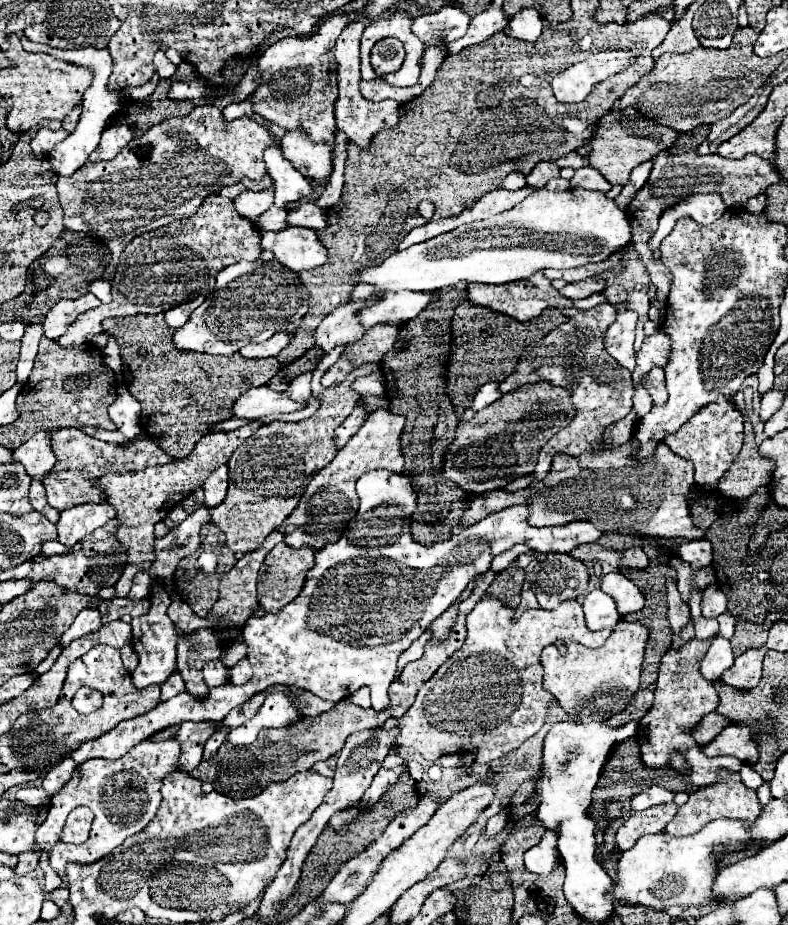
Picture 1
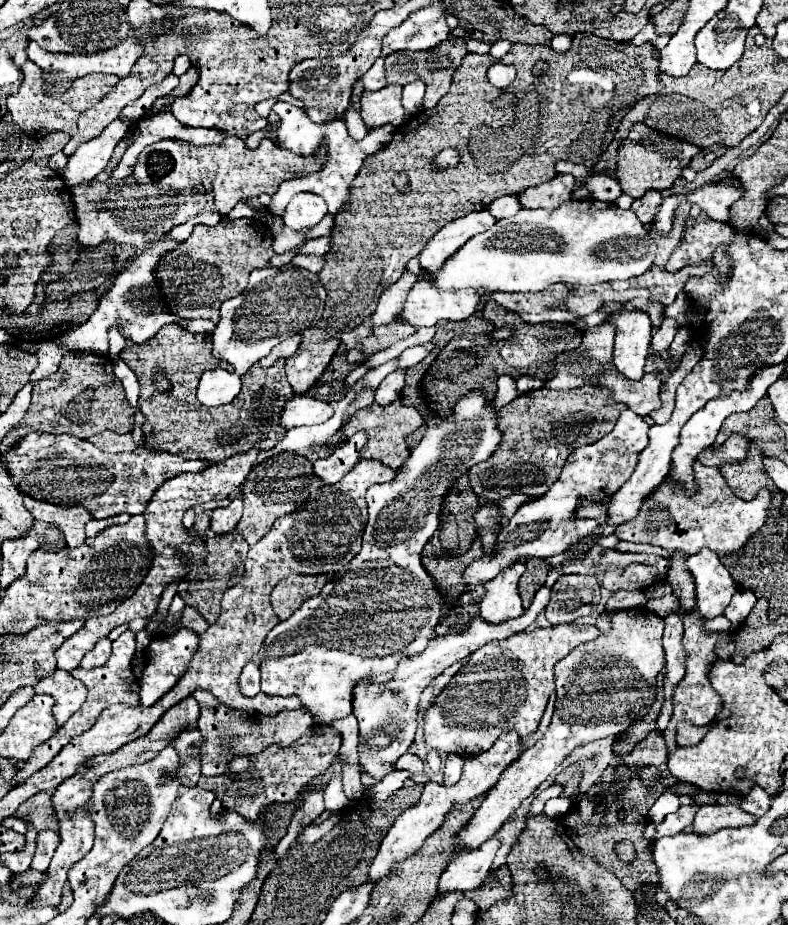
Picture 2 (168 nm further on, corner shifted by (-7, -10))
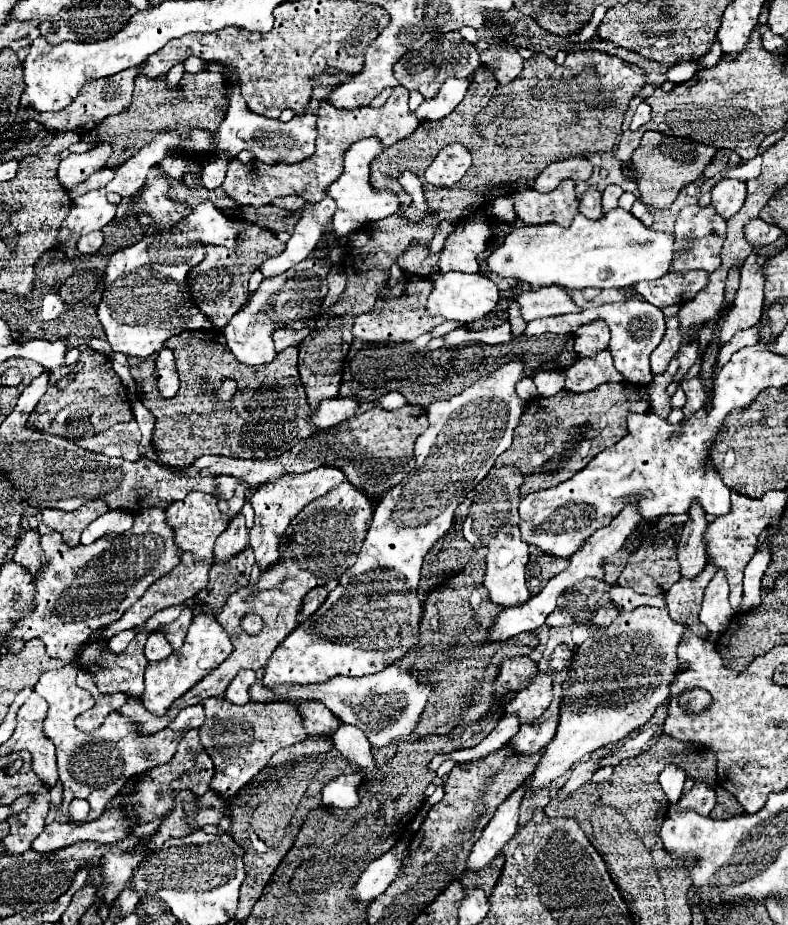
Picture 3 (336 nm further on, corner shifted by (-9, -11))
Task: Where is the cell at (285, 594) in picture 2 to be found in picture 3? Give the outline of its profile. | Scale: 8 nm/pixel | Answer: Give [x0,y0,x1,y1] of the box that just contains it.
[300,579,338,617]

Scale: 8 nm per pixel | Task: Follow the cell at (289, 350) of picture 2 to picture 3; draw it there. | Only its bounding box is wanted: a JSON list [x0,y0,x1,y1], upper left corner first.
[272,329,306,351]

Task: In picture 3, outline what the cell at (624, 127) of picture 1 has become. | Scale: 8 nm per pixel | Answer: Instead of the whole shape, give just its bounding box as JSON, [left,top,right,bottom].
[632,131,716,209]

